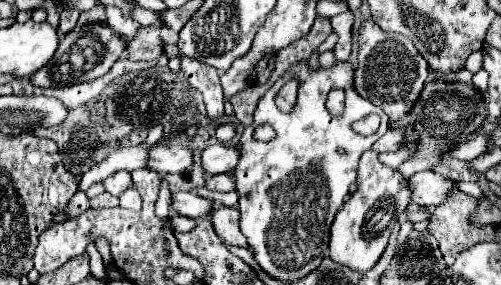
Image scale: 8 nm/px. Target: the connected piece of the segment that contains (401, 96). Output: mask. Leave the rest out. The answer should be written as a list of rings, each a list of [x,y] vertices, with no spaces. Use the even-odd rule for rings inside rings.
[[[365,22],[359,32],[359,66],[355,70],[355,90],[379,106],[395,124],[403,118],[413,102],[419,98],[419,92],[427,80],[429,64],[425,58],[415,50],[413,42],[405,36],[391,34],[381,30],[375,22]]]

